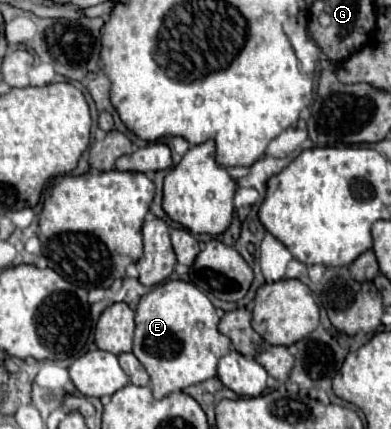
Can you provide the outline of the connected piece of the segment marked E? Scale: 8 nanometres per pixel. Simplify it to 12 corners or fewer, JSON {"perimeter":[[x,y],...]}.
{"perimeter":[[165,281],[135,311],[157,399],[215,377],[231,349],[213,303]]}

